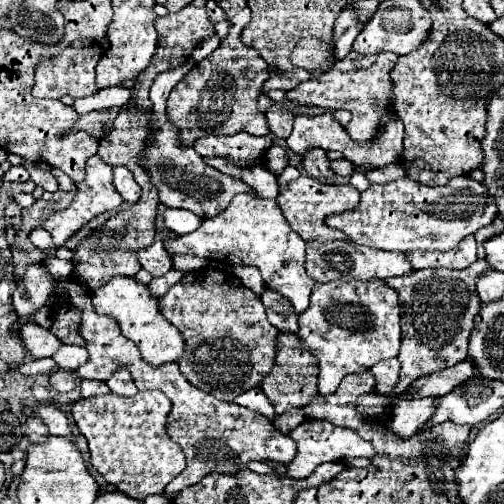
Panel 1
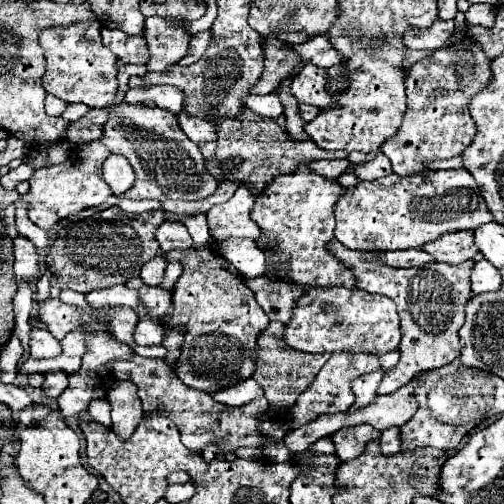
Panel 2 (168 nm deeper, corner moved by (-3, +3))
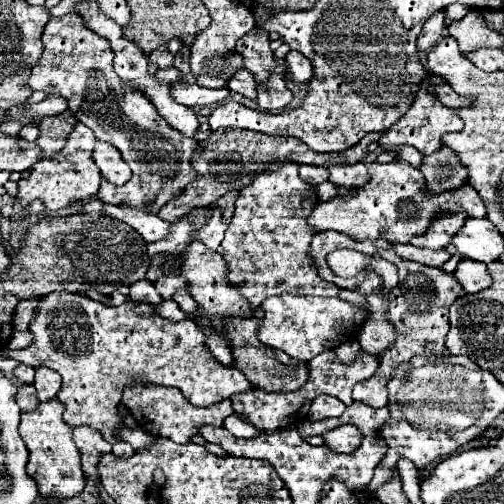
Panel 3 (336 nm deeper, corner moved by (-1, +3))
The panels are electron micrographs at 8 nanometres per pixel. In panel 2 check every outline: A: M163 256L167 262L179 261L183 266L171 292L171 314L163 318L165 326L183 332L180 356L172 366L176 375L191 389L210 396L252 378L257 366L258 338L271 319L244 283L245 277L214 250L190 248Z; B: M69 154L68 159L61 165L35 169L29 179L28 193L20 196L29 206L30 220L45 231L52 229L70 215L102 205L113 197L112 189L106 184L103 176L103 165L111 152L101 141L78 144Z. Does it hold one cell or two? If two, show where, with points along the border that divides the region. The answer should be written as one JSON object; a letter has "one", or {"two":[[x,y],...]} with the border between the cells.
{"A":"one","B":"one"}

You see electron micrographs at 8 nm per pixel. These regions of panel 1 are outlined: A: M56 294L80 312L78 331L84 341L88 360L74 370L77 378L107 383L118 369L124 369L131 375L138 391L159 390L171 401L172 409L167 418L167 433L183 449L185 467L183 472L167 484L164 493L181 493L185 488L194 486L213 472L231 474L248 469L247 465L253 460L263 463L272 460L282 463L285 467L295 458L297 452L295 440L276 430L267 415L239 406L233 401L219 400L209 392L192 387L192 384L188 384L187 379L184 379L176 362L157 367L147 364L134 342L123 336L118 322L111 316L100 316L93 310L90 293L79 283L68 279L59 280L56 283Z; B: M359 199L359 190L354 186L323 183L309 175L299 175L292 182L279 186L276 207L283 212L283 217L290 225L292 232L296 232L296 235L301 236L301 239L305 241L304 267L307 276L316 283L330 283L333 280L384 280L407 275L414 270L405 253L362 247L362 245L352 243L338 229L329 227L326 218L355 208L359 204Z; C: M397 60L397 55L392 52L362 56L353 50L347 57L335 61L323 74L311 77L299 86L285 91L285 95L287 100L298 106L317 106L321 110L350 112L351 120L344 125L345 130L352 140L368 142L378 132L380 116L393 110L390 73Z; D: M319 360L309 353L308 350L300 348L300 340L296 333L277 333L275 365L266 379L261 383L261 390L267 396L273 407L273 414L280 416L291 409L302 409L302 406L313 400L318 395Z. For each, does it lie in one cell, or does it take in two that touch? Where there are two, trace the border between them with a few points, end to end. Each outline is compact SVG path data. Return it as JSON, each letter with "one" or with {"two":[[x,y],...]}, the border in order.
{"A":"one","B":"one","C":"one","D":"one"}

